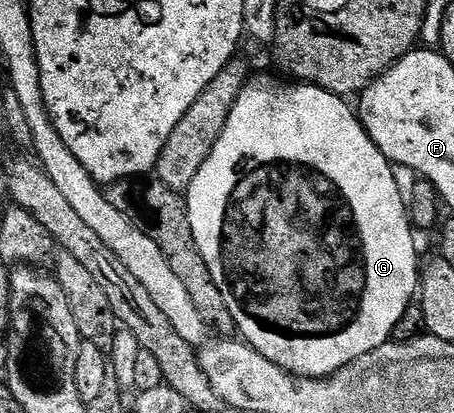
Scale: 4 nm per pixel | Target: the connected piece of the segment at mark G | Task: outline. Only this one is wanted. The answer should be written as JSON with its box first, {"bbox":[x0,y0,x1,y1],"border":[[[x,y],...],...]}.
{"bbox":[185,83,421,379],"border":[[[271,83],[248,85],[237,97],[229,117],[225,121],[225,129],[213,145],[213,153],[201,165],[201,173],[193,177],[190,187],[185,192],[189,209],[189,225],[193,229],[193,237],[217,289],[221,289],[221,297],[225,297],[225,309],[235,322],[236,332],[261,357],[269,357],[273,365],[281,365],[290,375],[300,375],[306,379],[323,379],[337,369],[357,361],[357,357],[365,357],[365,353],[373,353],[381,344],[391,339],[397,321],[412,306],[416,298],[421,278],[421,258],[415,248],[416,232],[411,226],[409,204],[401,197],[397,185],[391,181],[393,164],[384,159],[380,151],[369,142],[367,130],[358,118],[343,111],[342,102],[336,96],[328,95],[325,89],[310,85],[291,85],[295,87],[274,87]]]}

